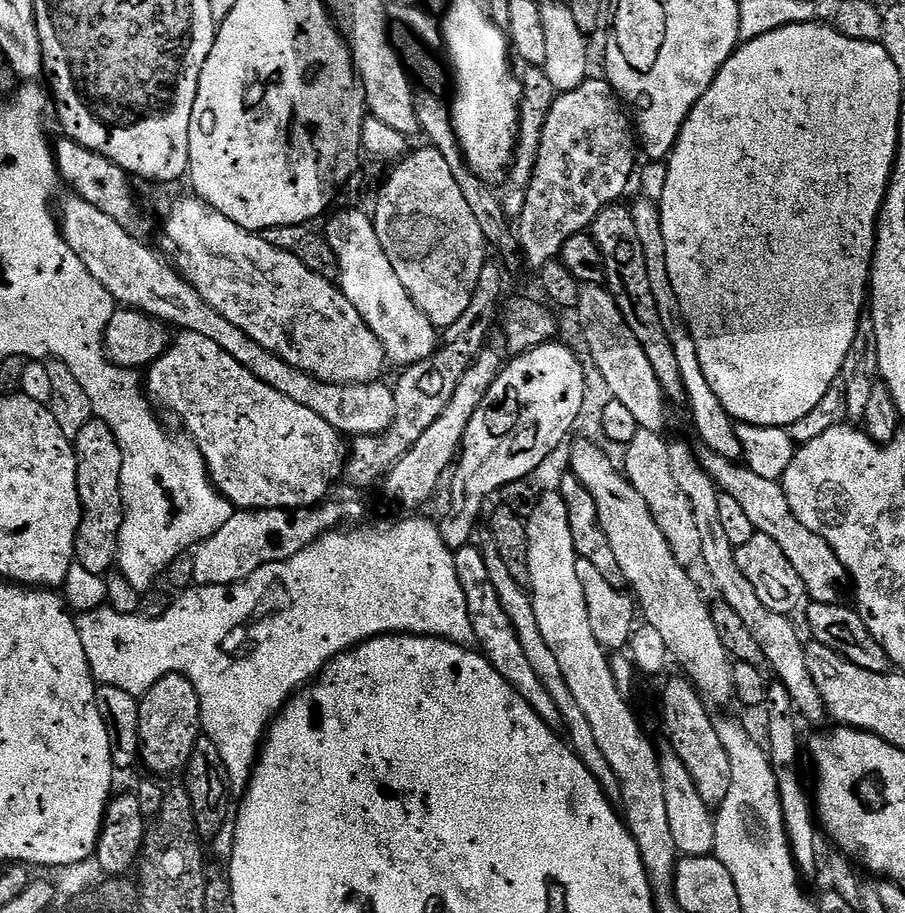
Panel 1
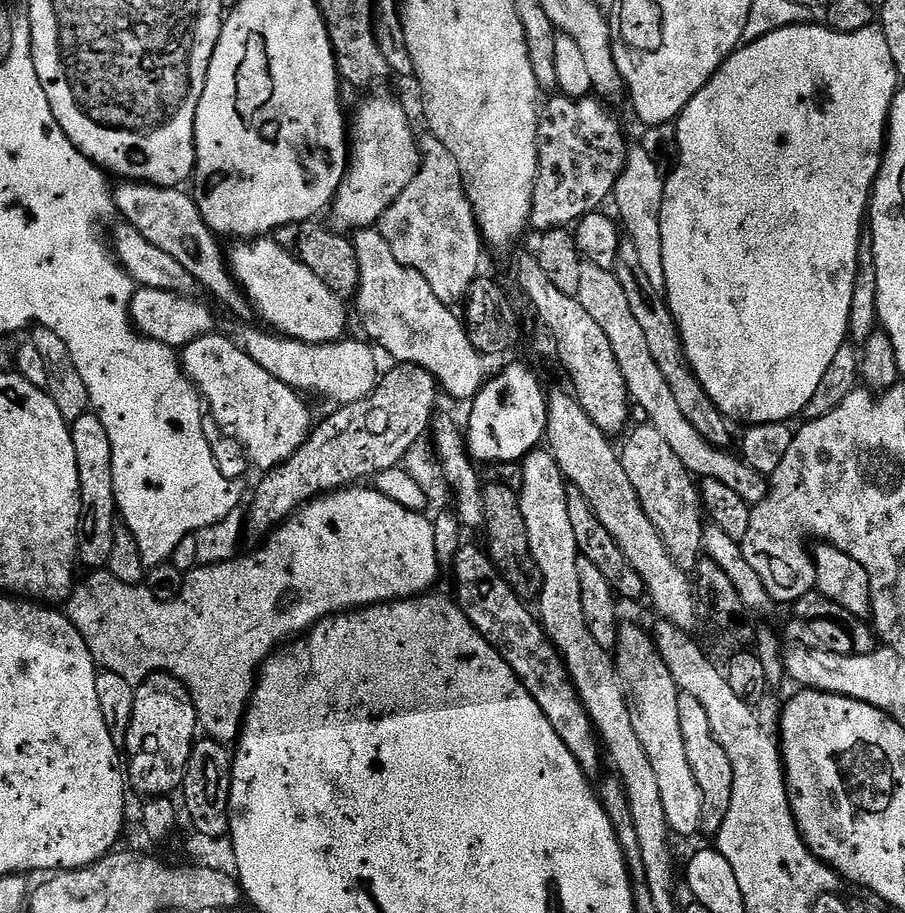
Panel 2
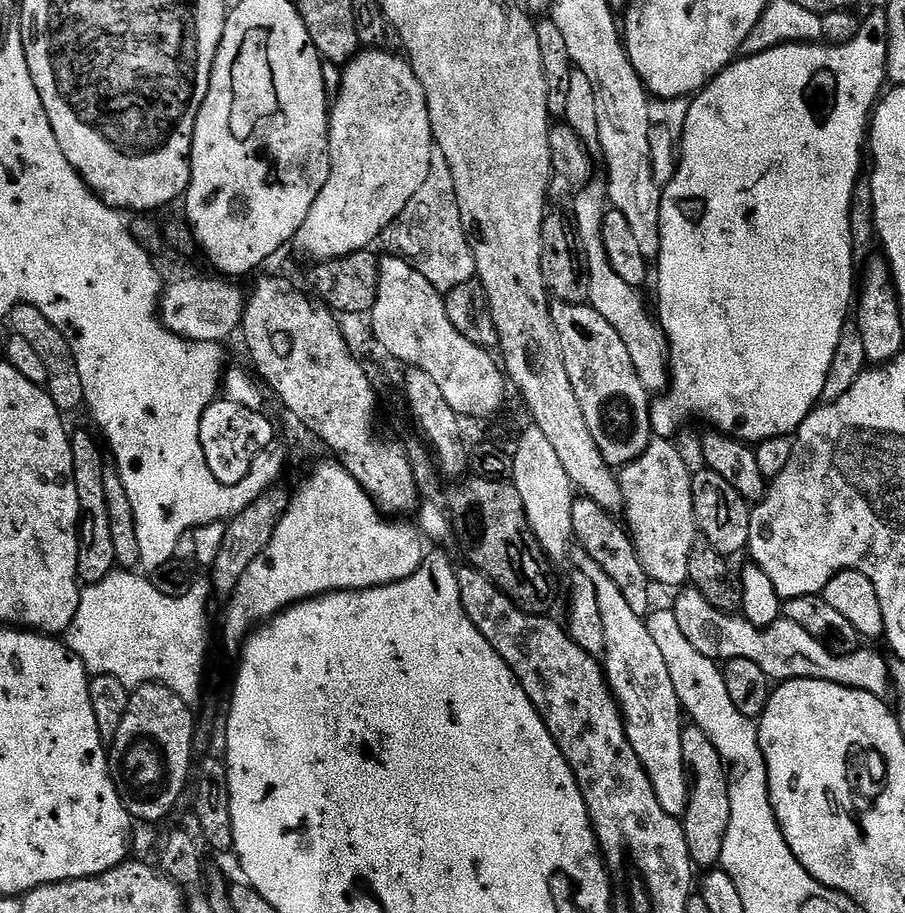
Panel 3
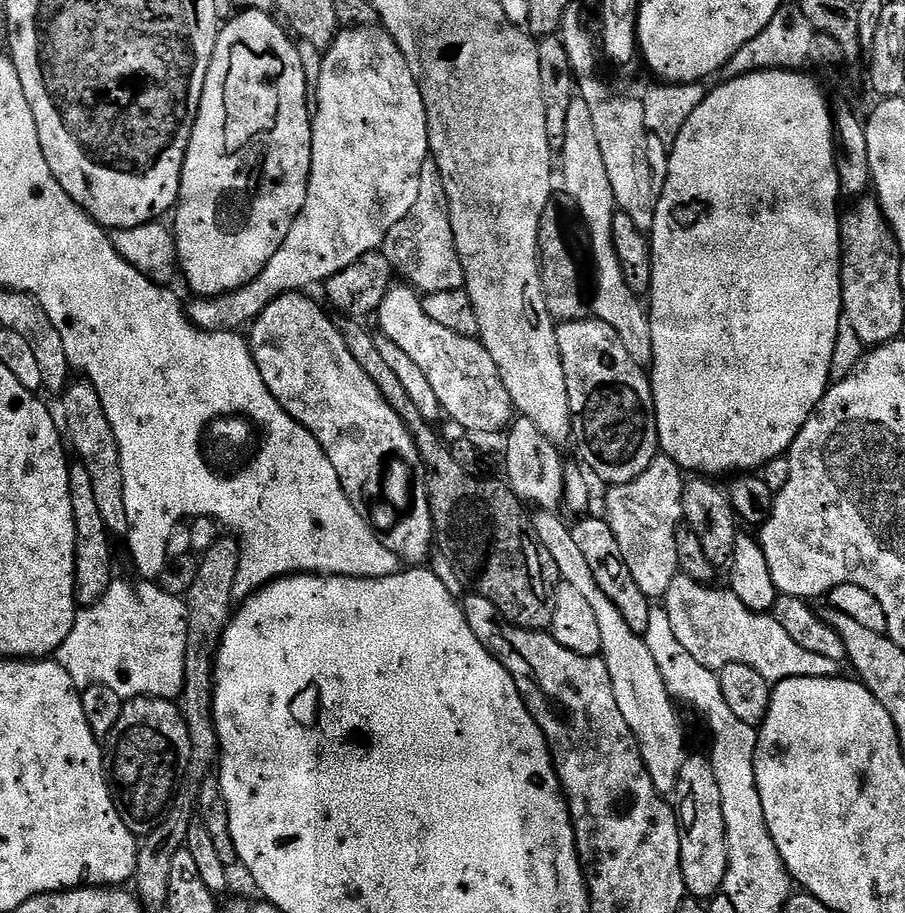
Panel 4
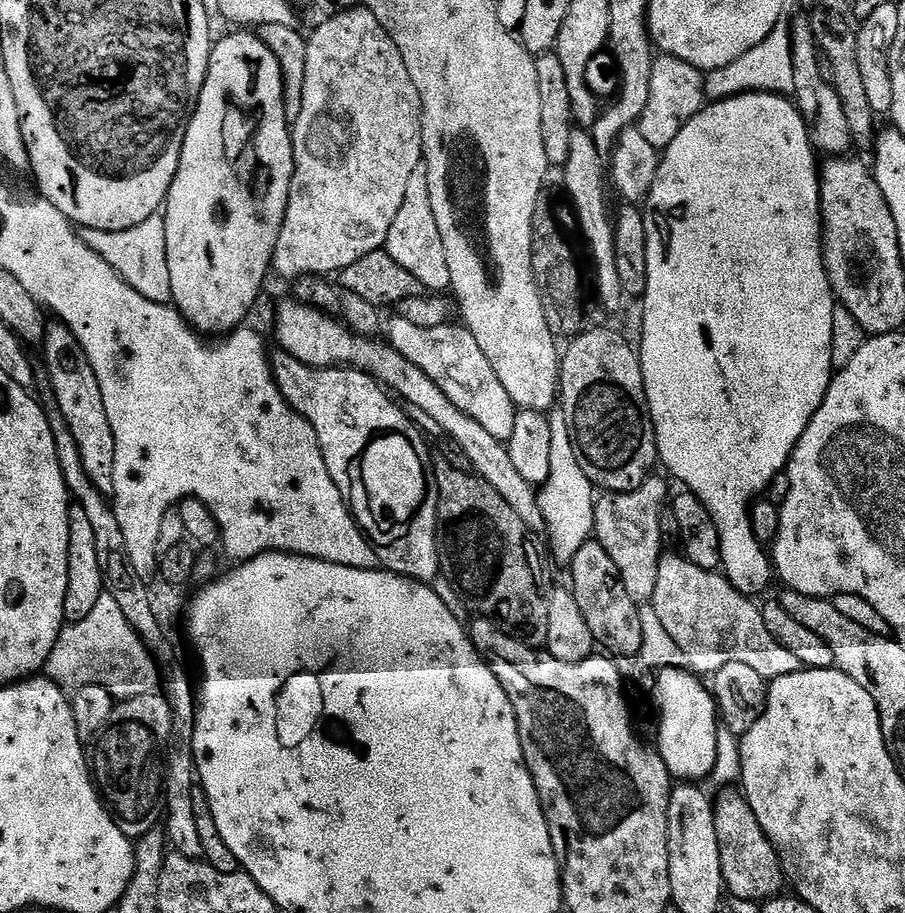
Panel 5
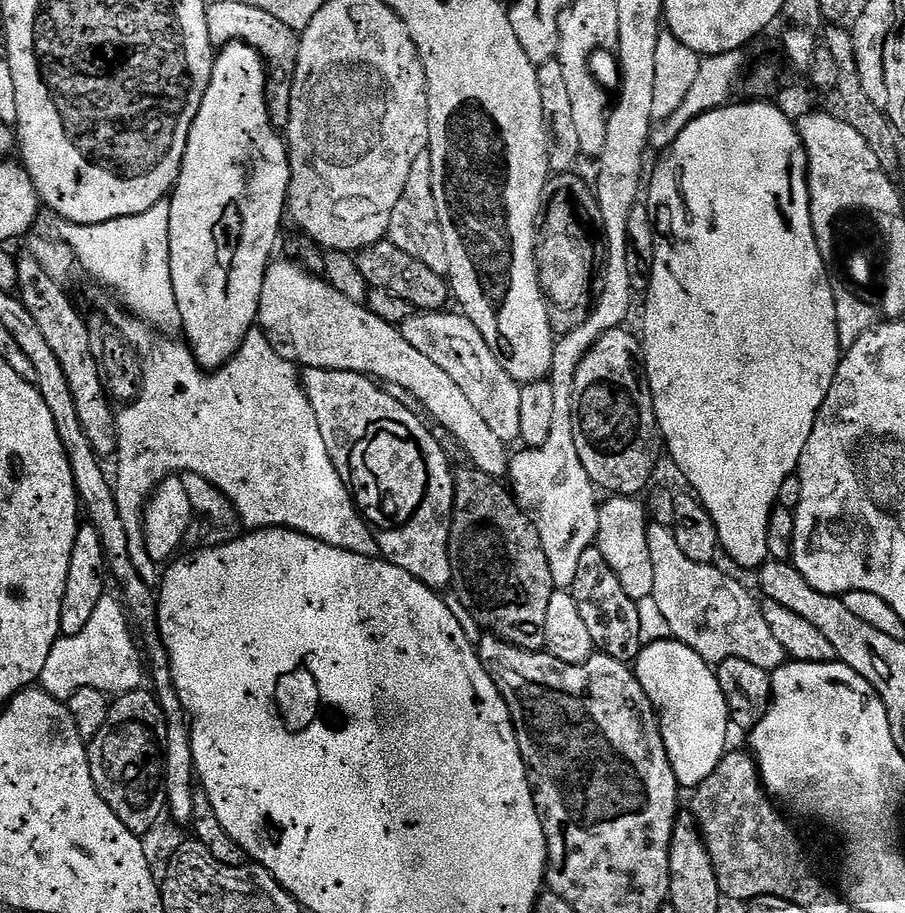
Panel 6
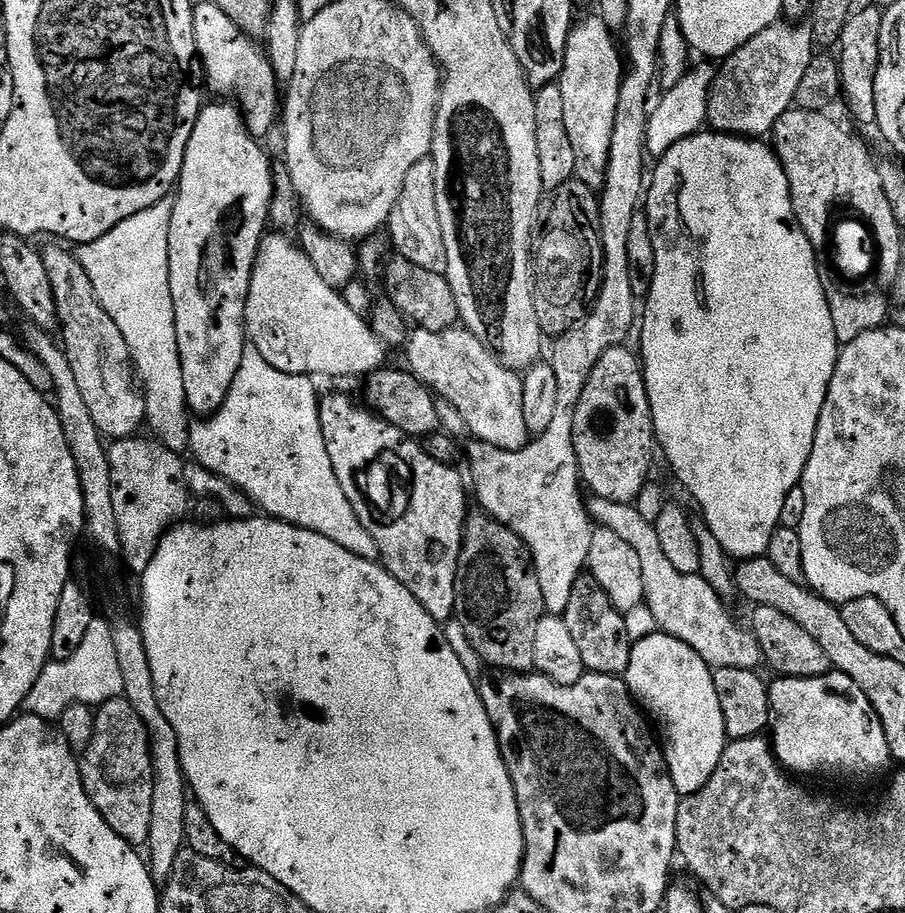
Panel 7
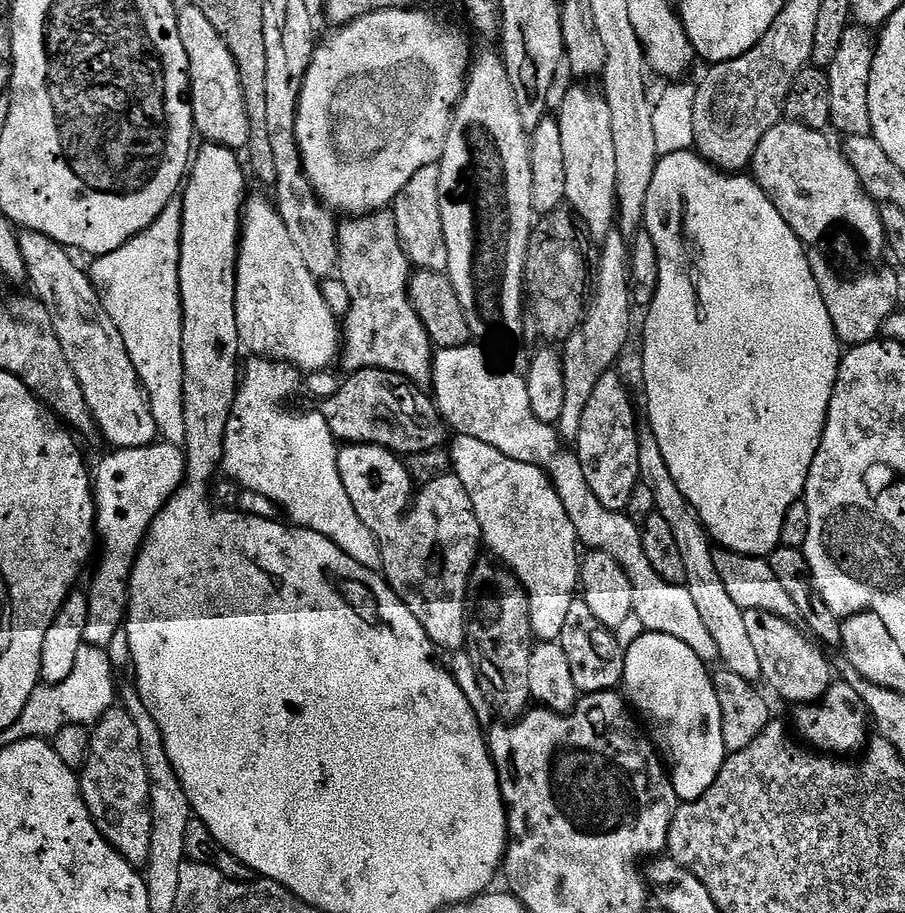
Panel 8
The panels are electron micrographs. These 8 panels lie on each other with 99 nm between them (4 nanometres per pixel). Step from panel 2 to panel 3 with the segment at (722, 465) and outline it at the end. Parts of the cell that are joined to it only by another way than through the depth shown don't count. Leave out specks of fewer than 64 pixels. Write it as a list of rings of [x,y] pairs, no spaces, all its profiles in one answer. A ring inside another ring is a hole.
[[[589,179],[588,185],[582,189],[571,201],[571,215],[574,217],[574,231],[582,259],[588,273],[588,298],[591,304],[610,326],[614,326],[618,338],[622,338],[630,362],[634,362],[634,371],[638,374],[639,381],[649,394],[664,394],[668,391],[670,383],[670,361],[668,359],[668,346],[664,339],[663,331],[644,306],[641,293],[632,288],[610,266],[610,258],[606,258],[606,248],[602,246],[602,218],[606,211],[608,200],[608,186],[603,179]]]

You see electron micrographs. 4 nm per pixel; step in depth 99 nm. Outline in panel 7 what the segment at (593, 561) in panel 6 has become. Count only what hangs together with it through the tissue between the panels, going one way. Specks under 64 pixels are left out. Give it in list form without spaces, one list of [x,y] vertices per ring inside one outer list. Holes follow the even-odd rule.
[[[591,578],[576,581],[570,594],[570,606],[562,614],[566,630],[574,637],[574,643],[582,653],[582,662],[588,672],[597,672],[603,676],[623,677],[628,670],[632,640],[627,636],[625,613],[619,612],[610,602],[607,594]]]

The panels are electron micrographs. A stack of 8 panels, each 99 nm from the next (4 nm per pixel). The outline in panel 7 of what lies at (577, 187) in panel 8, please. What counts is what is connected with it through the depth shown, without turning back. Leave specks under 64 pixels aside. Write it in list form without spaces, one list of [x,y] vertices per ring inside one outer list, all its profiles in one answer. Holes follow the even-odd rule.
[[[598,14],[586,17],[581,24],[579,21],[568,36],[564,69],[558,81],[562,90],[566,134],[570,134],[570,147],[574,149],[575,179],[582,181],[593,190],[603,189],[606,182],[606,172],[610,162],[610,144],[614,138],[614,122],[618,114],[618,94],[626,71],[617,37],[615,40],[612,36],[615,36],[613,29],[608,28],[606,22]]]

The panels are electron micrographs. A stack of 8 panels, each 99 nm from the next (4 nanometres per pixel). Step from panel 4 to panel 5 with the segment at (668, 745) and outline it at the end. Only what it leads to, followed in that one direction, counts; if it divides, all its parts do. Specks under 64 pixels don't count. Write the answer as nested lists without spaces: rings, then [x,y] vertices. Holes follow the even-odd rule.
[[[289,298],[276,312],[276,340],[283,351],[298,358],[298,362],[311,365],[312,368],[351,366],[366,369],[373,380],[385,389],[391,390],[401,401],[409,400],[418,411],[425,412],[464,451],[465,458],[472,463],[471,471],[490,482],[490,486],[494,486],[494,490],[498,490],[498,494],[502,494],[502,498],[510,502],[510,507],[517,512],[518,518],[522,518],[522,522],[526,522],[526,526],[532,529],[533,533],[540,534],[545,531],[537,489],[530,482],[526,482],[522,474],[518,474],[514,462],[510,462],[505,441],[494,438],[494,434],[482,430],[480,423],[467,416],[452,401],[451,395],[441,385],[441,389],[436,385],[439,383],[433,377],[423,368],[419,368],[405,353],[392,347],[391,343],[384,342],[379,352],[372,345],[375,343],[371,339],[356,335],[335,315],[312,308],[311,305],[295,298]]]

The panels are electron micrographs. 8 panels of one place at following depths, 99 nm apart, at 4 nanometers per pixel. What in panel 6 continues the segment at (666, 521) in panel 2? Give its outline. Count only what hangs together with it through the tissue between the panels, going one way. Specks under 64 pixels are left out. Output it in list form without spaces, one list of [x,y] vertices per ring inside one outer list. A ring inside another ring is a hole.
[[[613,495],[600,504],[595,547],[618,576],[618,582],[622,582],[622,590],[626,590],[628,597],[635,601],[651,596],[654,590],[654,562],[648,545],[649,523],[645,505],[639,499]]]

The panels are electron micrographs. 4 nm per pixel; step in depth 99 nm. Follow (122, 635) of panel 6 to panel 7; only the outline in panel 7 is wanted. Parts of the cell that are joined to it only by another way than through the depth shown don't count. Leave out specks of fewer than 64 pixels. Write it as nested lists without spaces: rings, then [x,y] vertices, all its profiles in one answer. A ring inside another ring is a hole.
[[[94,618],[90,622],[90,630],[86,630],[86,638],[82,638],[82,646],[66,660],[52,660],[42,670],[38,682],[34,682],[34,690],[26,698],[24,708],[30,710],[31,715],[40,716],[46,721],[59,721],[60,715],[67,708],[75,704],[86,704],[89,706],[99,706],[105,704],[107,700],[115,700],[123,697],[124,682],[122,680],[122,666],[118,664],[118,654],[114,650],[114,634],[107,619]]]

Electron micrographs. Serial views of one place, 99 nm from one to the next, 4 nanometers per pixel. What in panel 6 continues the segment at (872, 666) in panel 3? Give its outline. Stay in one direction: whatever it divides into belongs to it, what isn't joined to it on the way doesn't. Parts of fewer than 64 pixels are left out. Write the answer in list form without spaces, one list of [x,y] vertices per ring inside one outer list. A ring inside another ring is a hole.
[[[649,523],[648,545],[654,562],[654,590],[651,595],[662,612],[662,618],[668,624],[669,633],[684,644],[689,652],[698,653],[713,666],[719,666],[725,660],[745,660],[769,674],[777,668],[785,667],[786,653],[783,646],[774,638],[763,611],[756,609],[755,612],[752,609],[746,593],[735,592],[715,572],[715,567],[690,563],[678,550],[678,542],[672,537],[671,527]]]

